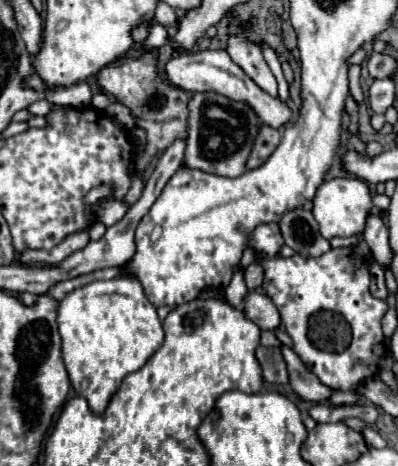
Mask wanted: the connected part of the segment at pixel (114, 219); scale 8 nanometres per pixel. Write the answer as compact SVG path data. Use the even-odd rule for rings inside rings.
M106 201L106 203L100 203L96 207L96 217L106 227L110 227L110 225L118 223L126 211L128 211L128 205L124 201Z

